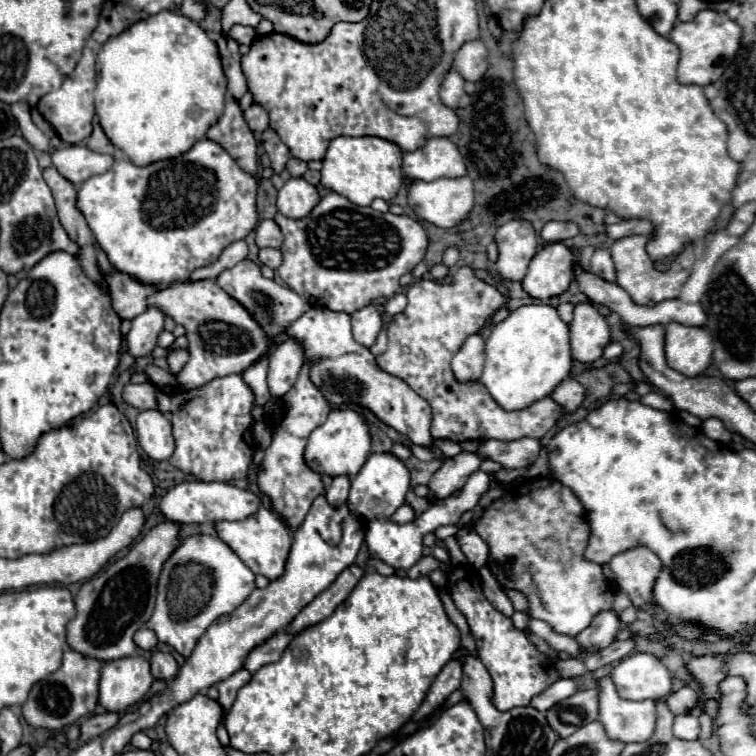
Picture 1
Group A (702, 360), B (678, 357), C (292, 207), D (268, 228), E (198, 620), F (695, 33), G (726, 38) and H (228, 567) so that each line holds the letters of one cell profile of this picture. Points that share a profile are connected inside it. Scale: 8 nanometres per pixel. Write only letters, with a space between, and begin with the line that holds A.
A B
C
D
E H
F G

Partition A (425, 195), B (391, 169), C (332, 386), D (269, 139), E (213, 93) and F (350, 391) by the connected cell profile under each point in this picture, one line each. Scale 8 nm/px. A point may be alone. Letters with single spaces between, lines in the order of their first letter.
A
B
C F
D
E

